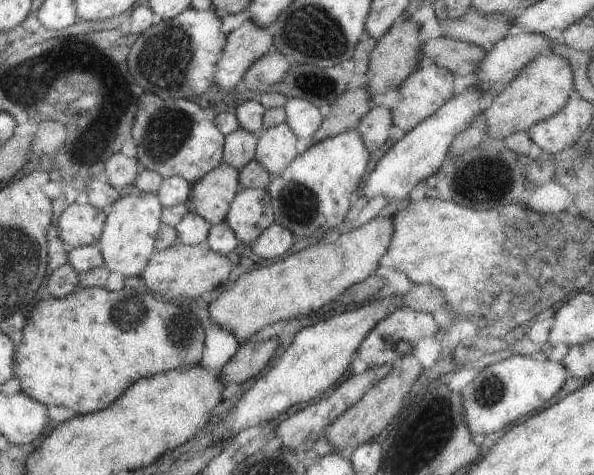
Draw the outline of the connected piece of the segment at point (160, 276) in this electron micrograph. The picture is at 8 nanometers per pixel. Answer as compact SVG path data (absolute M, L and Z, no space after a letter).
M161 223L157 229L154 253L140 272L140 277L153 296L165 301L179 301L180 297L194 299L204 295L209 297L214 289L224 287L231 272L232 264L222 254L209 250L205 244L184 245L177 241L174 228Z

